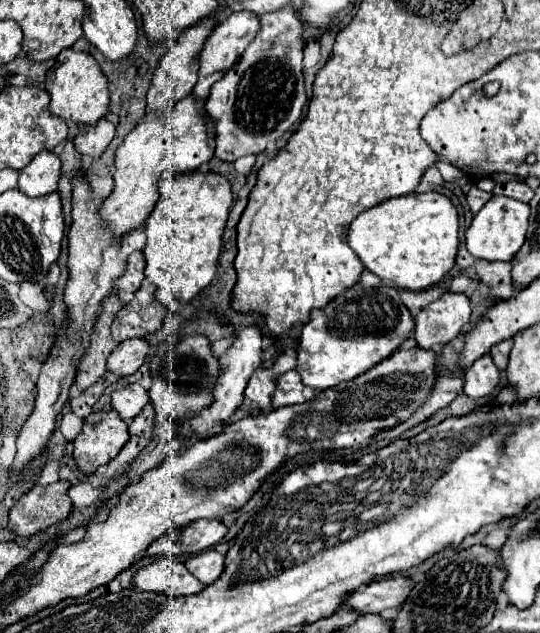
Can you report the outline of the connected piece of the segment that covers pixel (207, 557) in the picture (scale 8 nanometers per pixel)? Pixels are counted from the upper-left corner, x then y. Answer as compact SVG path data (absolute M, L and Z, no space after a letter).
M207 549L207 551L201 551L199 555L187 559L185 565L203 585L209 585L223 573L223 567L225 567L223 561L225 561L225 555L217 553L215 549Z

